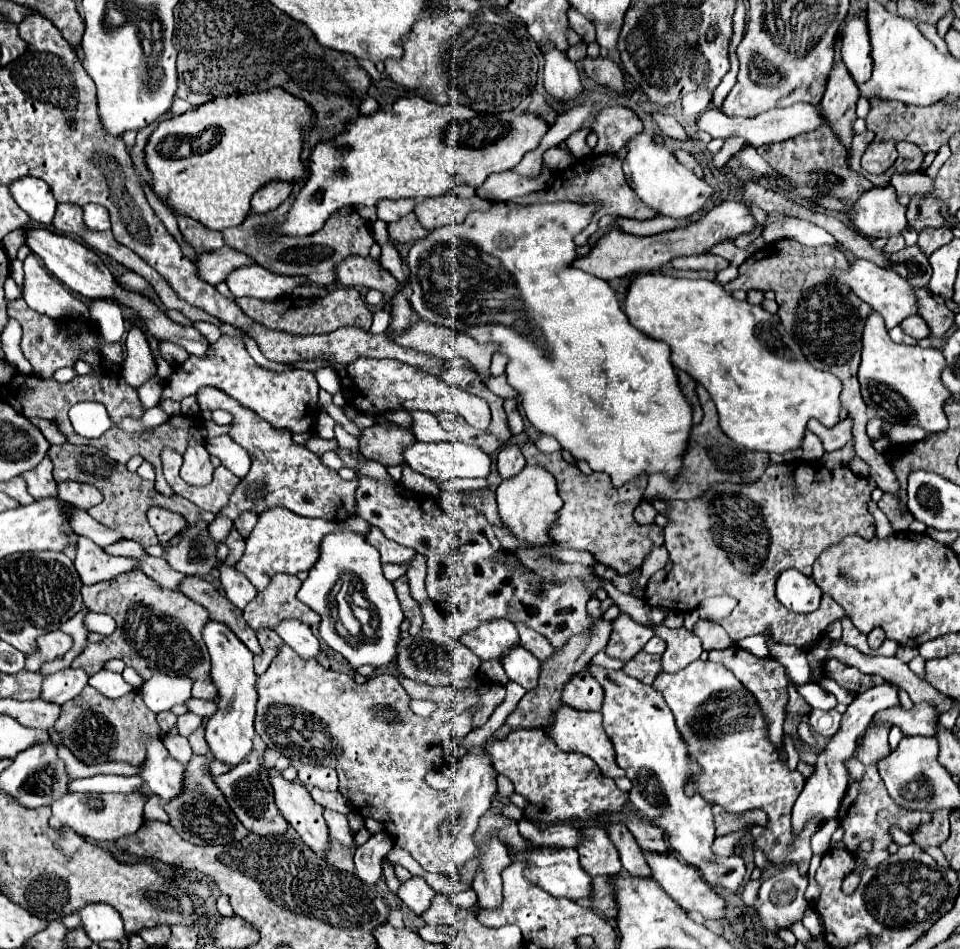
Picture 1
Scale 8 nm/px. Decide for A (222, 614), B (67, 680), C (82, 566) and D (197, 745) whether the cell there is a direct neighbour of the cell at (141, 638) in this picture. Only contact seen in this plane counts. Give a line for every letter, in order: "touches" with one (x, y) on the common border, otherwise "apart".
A: touches (196, 602)
B: touches (80, 668)
C: touches (109, 578)
D: apart

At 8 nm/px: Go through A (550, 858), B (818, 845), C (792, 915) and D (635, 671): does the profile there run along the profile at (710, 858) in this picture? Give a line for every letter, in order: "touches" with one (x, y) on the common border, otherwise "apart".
A: apart
B: apart
C: apart
D: touches (635, 678)

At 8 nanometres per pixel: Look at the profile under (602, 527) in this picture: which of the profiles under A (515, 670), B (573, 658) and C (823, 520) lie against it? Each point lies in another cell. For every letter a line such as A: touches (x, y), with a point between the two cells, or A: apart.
A: apart
B: apart
C: touches (663, 536)

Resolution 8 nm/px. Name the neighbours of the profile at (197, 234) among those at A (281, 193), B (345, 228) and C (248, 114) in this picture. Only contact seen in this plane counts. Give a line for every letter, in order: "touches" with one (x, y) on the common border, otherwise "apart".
A: apart
B: touches (224, 238)
C: touches (199, 222)

